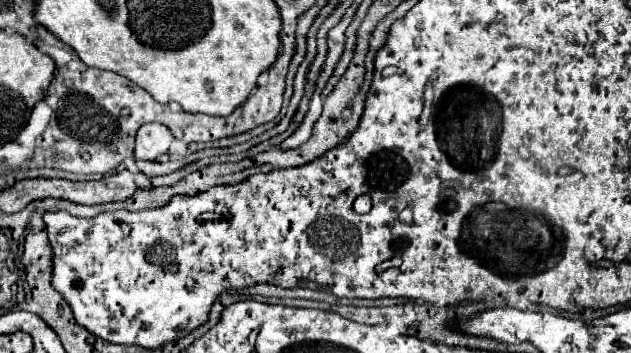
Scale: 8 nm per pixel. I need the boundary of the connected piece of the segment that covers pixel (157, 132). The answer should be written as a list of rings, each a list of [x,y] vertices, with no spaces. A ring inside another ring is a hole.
[[[151,122],[143,124],[137,130],[137,140],[135,140],[135,158],[137,160],[157,160],[159,156],[169,152],[169,144],[173,142],[173,134],[165,124]]]

